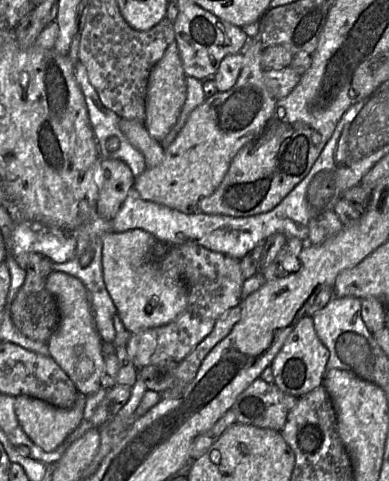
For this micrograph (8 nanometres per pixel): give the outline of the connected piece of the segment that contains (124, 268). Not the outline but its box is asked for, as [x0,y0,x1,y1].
[102,229,187,333]

